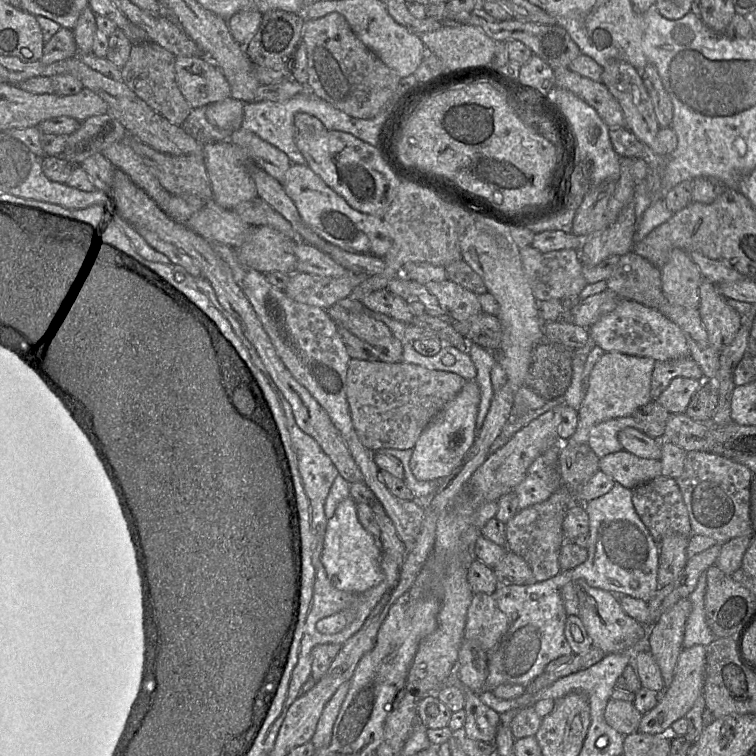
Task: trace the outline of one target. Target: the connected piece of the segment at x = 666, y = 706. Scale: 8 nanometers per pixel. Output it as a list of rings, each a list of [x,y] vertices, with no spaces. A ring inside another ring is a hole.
[[[694,645],[689,648],[683,648],[680,652],[677,664],[674,670],[674,677],[669,686],[659,694],[659,700],[656,706],[642,716],[638,731],[646,734],[666,734],[669,735],[671,725],[680,718],[685,717],[692,708],[696,699],[703,695],[703,686],[706,667],[706,647],[703,645]]]

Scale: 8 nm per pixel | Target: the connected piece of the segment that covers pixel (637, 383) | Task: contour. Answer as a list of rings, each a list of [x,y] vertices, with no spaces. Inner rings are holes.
[[[605,352],[594,365],[586,380],[585,393],[578,413],[576,430],[568,441],[585,444],[589,432],[598,423],[612,418],[631,416],[651,399],[651,376],[655,360],[619,352]]]

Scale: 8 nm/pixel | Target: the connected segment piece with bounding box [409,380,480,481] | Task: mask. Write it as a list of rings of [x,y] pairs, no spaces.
[[[475,380],[466,383],[419,435],[409,461],[410,469],[418,481],[441,480],[457,467],[474,443],[476,417],[480,401],[480,388]]]

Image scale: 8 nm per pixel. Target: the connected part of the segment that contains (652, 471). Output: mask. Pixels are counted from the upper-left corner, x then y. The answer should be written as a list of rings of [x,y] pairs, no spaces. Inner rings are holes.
[[[623,449],[599,458],[598,468],[615,483],[629,489],[662,475],[660,460],[641,458]]]

